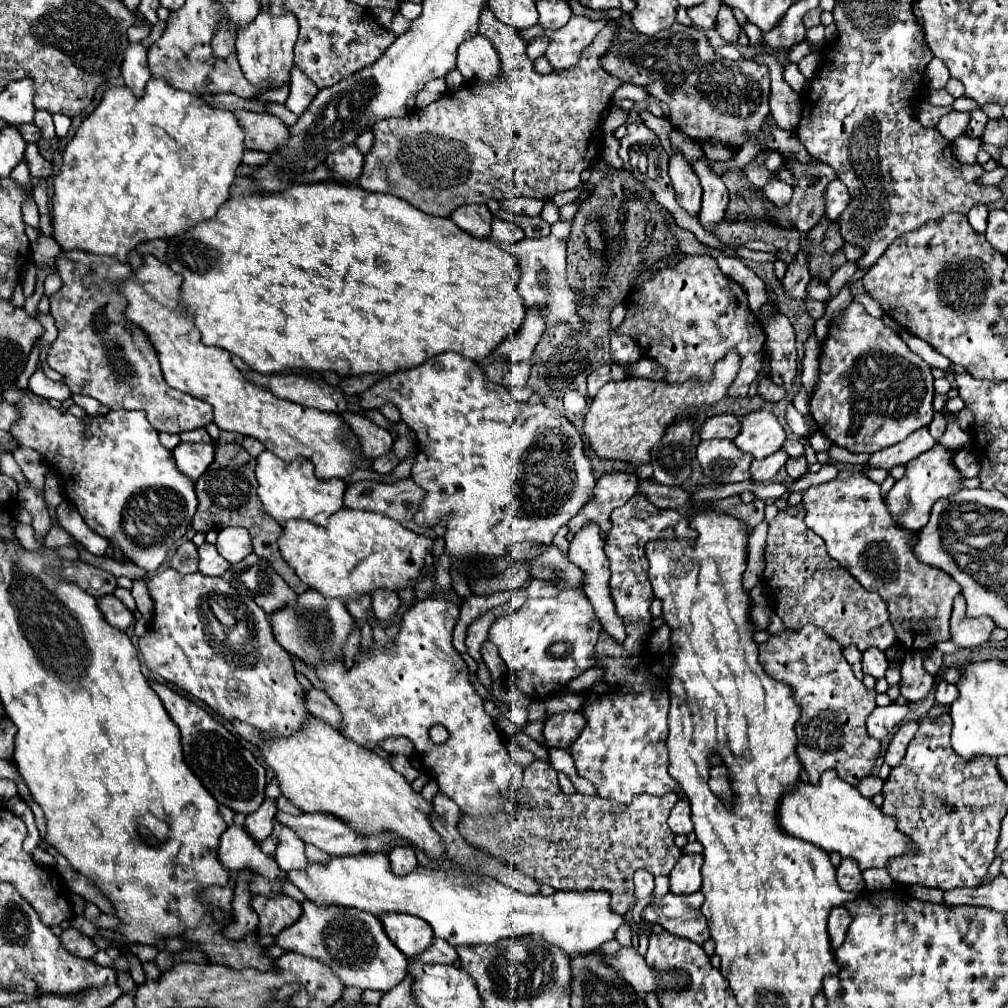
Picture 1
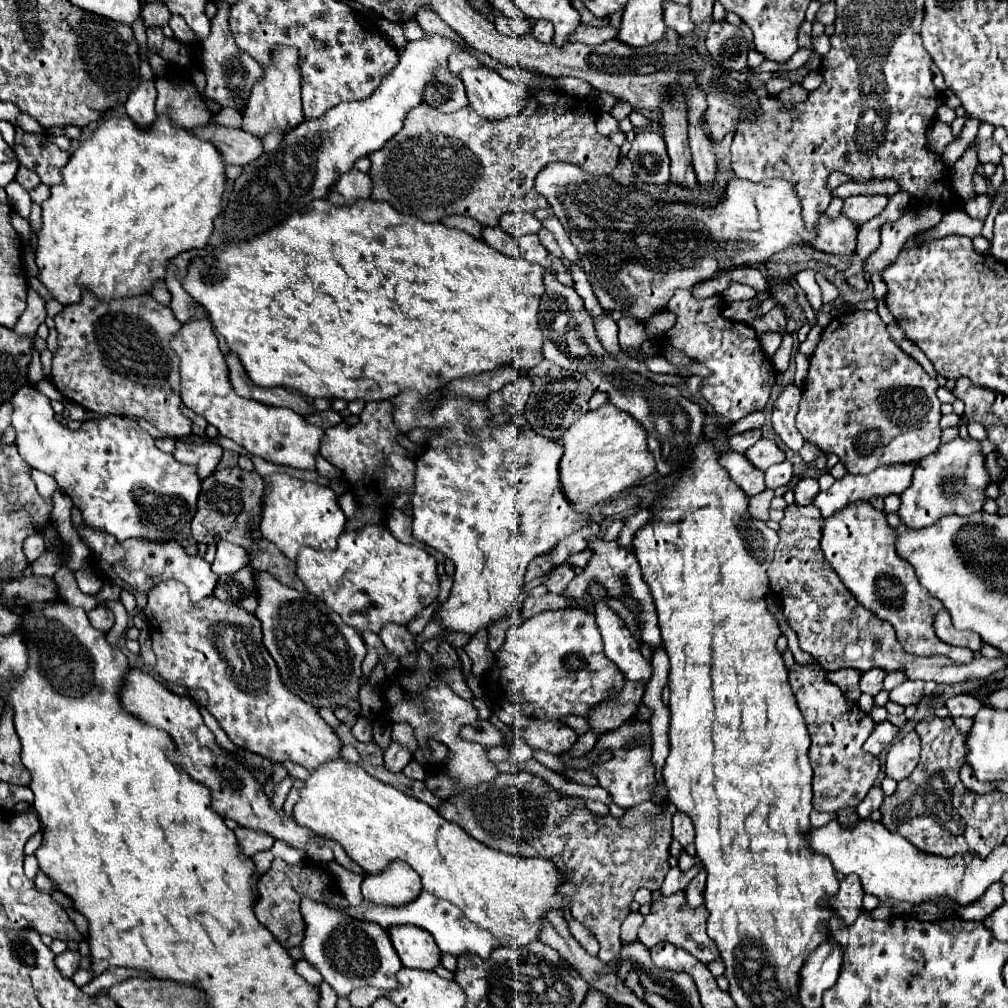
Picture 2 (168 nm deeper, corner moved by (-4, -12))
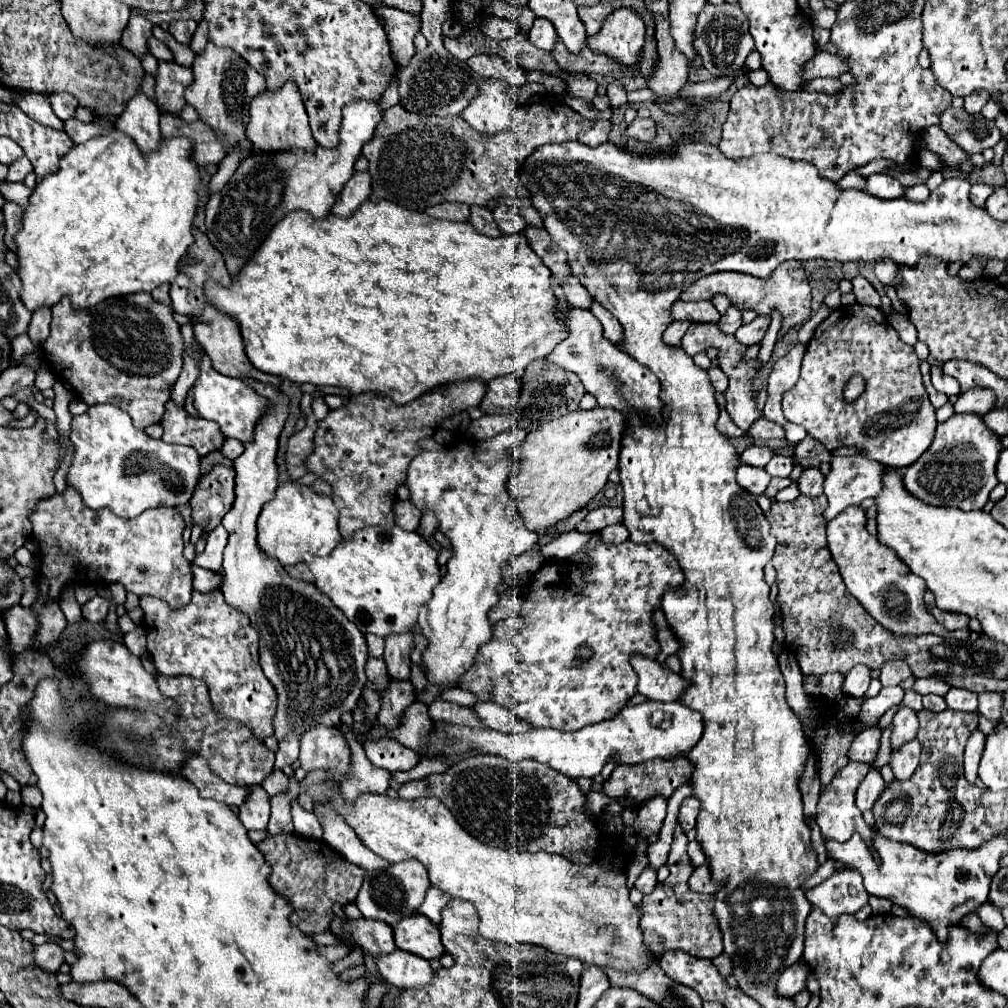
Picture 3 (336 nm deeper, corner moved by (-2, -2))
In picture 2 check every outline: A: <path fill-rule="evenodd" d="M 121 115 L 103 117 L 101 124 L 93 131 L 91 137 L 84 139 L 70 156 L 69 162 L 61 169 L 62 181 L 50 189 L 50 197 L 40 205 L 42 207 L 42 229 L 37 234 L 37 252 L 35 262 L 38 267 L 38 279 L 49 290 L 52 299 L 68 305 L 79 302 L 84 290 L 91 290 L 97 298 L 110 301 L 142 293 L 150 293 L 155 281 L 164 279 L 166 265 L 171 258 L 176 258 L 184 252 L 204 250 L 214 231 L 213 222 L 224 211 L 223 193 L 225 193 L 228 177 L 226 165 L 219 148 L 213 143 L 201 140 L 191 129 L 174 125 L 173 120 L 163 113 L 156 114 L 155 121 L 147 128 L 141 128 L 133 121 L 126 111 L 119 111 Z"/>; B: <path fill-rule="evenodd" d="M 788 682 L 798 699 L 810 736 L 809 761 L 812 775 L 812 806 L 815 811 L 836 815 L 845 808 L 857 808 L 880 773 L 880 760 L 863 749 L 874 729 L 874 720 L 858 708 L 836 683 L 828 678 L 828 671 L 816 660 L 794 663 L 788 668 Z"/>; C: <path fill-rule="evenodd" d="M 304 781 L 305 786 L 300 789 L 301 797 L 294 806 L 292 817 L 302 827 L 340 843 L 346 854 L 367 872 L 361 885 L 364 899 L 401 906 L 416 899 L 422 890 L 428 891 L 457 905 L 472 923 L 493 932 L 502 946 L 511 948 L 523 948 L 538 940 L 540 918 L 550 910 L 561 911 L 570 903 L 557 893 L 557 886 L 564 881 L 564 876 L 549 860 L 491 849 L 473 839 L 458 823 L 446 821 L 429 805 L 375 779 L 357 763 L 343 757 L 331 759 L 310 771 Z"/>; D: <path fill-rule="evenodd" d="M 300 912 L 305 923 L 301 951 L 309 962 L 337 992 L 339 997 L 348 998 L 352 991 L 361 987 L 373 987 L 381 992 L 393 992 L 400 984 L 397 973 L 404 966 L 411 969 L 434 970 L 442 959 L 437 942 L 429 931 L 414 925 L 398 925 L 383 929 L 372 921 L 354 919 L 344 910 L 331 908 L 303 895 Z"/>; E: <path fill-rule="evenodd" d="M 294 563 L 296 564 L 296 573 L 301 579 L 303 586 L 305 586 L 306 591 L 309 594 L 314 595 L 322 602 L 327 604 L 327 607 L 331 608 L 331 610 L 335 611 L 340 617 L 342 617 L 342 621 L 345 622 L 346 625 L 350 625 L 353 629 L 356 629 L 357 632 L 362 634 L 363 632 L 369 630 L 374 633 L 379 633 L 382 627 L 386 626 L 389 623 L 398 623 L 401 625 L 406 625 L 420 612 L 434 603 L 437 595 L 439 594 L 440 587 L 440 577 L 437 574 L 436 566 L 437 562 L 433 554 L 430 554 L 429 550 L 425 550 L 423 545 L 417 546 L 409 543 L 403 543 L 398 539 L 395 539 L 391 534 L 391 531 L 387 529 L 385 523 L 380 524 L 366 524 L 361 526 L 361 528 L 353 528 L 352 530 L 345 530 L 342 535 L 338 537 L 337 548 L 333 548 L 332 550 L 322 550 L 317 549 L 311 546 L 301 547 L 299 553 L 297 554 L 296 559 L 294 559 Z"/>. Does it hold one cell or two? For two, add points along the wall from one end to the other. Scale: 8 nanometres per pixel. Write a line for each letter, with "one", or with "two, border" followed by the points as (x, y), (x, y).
A: one
B: one
C: two, border (367, 874), (376, 873), (393, 860), (401, 859), (418, 875), (422, 889)
D: two, border (388, 930), (392, 947), (400, 962), (404, 965)
E: one

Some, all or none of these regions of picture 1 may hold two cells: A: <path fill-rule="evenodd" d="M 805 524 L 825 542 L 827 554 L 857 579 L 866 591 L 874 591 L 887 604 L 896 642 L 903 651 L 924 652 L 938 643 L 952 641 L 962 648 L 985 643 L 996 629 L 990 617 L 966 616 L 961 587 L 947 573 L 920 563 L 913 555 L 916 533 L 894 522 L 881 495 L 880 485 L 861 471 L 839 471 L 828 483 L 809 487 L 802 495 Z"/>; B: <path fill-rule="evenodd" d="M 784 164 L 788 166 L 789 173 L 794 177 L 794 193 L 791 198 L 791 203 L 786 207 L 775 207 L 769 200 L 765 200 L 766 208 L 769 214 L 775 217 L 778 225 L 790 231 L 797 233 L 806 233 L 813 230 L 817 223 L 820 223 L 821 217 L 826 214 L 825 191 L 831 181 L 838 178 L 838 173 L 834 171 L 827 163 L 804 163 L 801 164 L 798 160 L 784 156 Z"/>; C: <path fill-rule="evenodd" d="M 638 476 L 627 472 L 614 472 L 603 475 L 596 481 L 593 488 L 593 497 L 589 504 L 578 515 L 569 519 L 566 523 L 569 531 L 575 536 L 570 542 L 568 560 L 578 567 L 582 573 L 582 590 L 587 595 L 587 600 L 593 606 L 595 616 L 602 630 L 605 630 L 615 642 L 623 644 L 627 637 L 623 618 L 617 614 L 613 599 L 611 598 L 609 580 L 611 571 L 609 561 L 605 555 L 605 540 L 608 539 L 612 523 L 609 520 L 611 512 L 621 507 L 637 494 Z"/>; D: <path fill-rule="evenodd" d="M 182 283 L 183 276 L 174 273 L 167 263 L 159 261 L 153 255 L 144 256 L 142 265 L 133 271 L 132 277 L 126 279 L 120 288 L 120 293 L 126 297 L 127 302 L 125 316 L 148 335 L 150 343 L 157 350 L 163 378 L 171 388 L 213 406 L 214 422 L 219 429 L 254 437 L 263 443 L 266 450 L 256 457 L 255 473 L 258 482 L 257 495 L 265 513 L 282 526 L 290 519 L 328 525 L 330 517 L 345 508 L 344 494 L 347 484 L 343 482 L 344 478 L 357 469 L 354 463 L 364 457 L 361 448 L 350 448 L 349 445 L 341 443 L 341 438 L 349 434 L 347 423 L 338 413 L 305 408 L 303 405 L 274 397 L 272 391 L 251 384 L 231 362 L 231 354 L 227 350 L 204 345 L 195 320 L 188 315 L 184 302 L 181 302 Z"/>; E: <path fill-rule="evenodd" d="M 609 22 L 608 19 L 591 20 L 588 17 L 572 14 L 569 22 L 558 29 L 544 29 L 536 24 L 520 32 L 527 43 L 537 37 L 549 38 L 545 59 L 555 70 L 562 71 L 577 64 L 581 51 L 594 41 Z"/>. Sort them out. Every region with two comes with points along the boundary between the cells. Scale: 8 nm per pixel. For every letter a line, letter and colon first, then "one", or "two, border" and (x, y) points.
A: two, border (959, 594), (952, 601), (949, 618), (952, 640)
B: one
C: two, border (575, 534), (588, 522), (594, 522), (599, 528), (600, 536), (604, 540)
D: two, border (266, 450), (274, 452), (287, 462), (304, 457), (319, 478), (337, 477), (342, 480)
E: one

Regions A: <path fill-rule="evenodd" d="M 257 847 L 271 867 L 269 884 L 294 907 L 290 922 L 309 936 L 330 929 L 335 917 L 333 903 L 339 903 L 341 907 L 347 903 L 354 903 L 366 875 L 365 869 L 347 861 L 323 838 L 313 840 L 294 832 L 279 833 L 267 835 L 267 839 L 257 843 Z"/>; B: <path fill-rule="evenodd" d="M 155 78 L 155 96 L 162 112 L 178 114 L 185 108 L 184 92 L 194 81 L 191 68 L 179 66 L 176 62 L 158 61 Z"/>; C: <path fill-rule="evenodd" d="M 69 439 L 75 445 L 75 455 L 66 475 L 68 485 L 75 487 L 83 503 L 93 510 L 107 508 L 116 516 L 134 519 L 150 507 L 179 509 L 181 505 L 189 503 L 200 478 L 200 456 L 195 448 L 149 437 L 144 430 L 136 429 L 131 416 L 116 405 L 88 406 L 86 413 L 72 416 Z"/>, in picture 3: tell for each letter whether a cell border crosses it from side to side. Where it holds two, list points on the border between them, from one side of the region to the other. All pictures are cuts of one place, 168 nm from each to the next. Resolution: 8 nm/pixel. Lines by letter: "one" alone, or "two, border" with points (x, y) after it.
A: one
B: one
C: one

